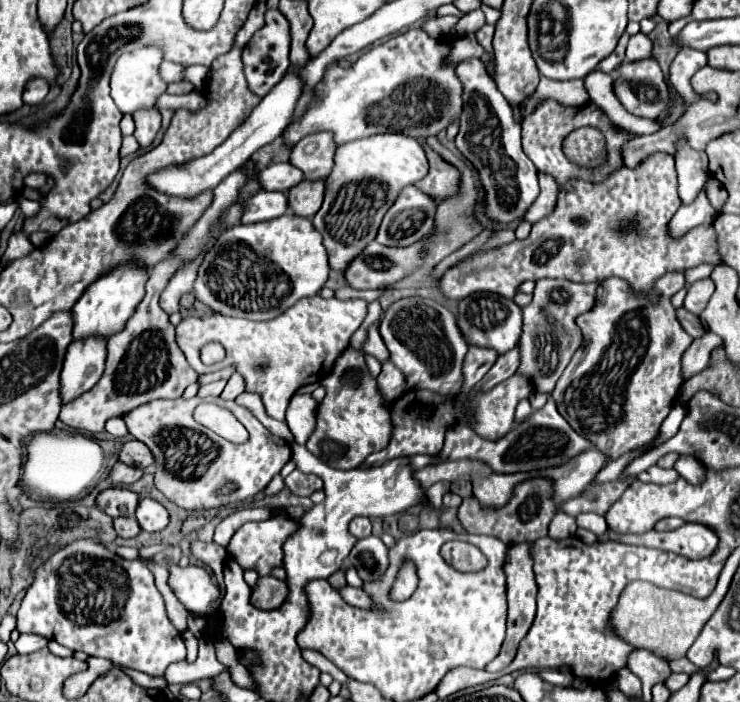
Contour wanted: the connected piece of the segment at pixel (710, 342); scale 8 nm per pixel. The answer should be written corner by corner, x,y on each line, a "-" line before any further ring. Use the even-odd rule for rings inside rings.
706,333
702,339
698,339
698,343
692,343
682,359
684,375
692,377
692,375
704,371
710,365
712,351
718,347
722,347
722,339
714,333

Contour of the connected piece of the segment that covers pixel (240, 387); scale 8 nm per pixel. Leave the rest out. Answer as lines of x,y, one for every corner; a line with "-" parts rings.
234,375
234,377
230,377
230,381
228,381
228,385
226,385
226,389
224,389
224,393
220,397
222,399
236,399
244,391
246,391
244,389
244,377
242,375

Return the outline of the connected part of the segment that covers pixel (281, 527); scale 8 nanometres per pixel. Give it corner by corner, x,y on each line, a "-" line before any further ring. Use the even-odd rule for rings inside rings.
276,513
272,515
270,519
266,521
258,521
258,523
244,523
236,533
234,537
230,539
226,551
232,553
232,557
244,567
244,569
254,569
260,577
266,577
272,573
272,569
276,567
282,567
282,559
284,559
284,551
282,551
282,545
284,541
298,531
298,521
294,521
292,517
288,515
282,515
282,513

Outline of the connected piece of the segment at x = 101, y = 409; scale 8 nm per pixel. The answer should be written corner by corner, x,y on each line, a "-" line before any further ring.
240,169
230,173
214,189
214,201
210,209
206,209
206,215
202,215
200,223
196,223
190,229
190,235
186,235
186,239
180,243
180,247
176,247
174,255
166,259
166,263
158,263
158,267
154,267
146,283
146,295
142,303
136,307
136,313
130,317
126,331
120,331
118,335
114,335
114,339
110,339
108,343
108,359
106,359
106,369
104,369
102,379
96,383
92,391
88,391
86,395
80,395
78,399
62,407
60,411
62,423
78,431
86,431
94,435
94,433
104,431
104,423
110,417
122,417
130,413
132,409
136,409
138,405
144,405
154,399
178,399
182,397
188,385
198,381
200,375
190,367
182,349
178,347
176,337
174,337
174,327
168,321
168,315
158,307
158,299
160,299
162,287
166,287
166,279
174,275
174,267
178,267
182,259
190,259
190,251
198,247
198,239
206,239
206,231
210,231
210,219
214,219
214,215
222,215
222,211
230,203
234,203
246,179
248,179
246,173

